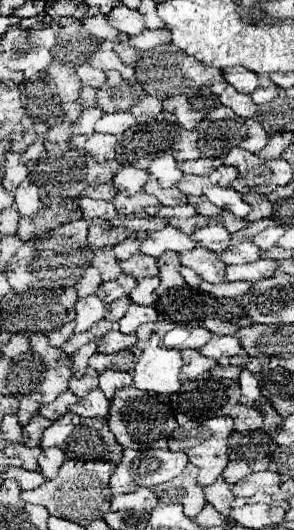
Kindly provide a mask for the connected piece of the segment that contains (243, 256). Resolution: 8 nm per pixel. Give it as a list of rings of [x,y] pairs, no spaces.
[[[245,240],[245,242],[241,242],[237,246],[231,246],[225,252],[221,252],[219,258],[227,264],[245,264],[245,262],[255,262],[259,258],[259,252],[261,250],[253,242]]]

